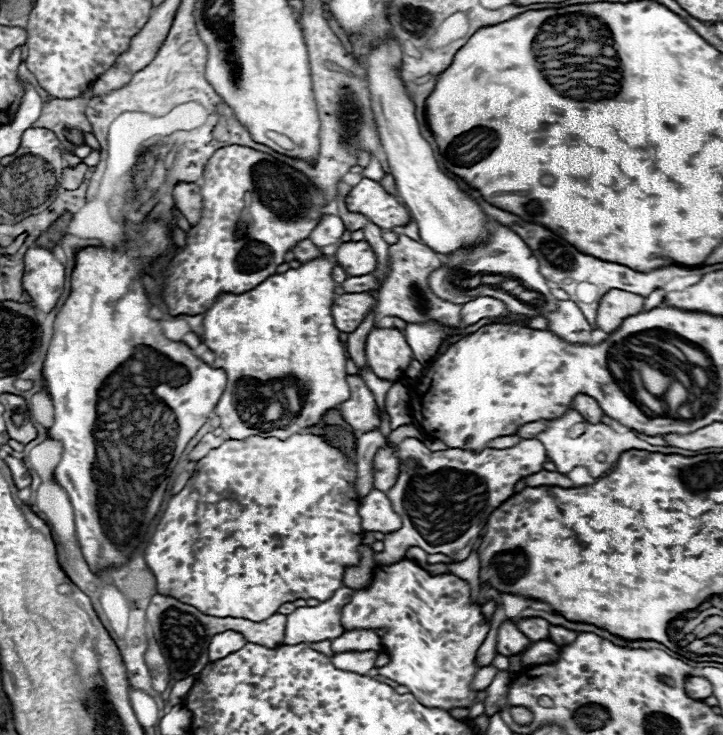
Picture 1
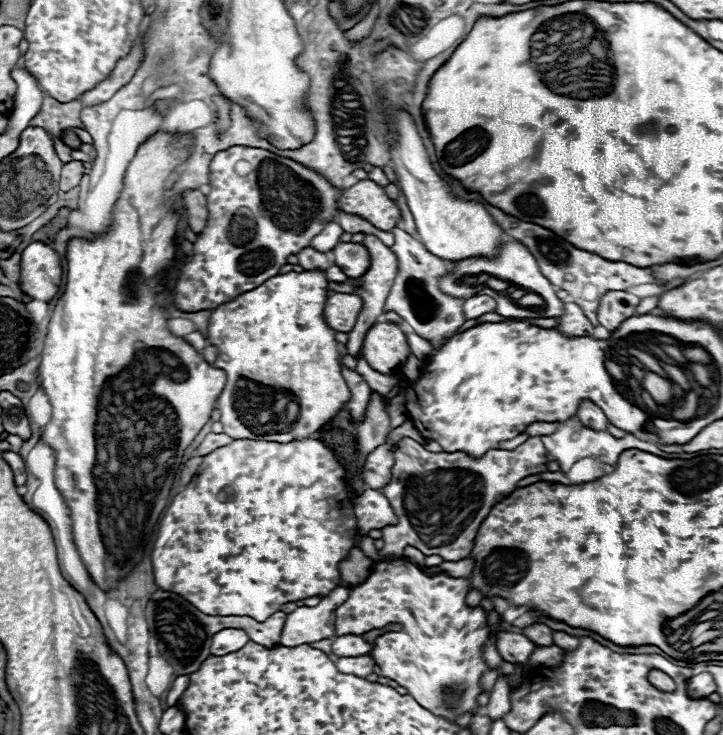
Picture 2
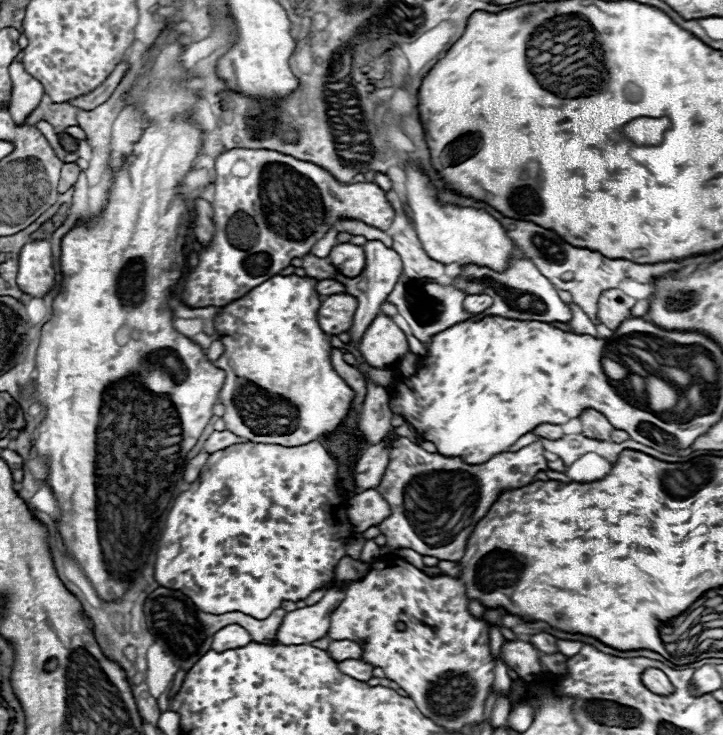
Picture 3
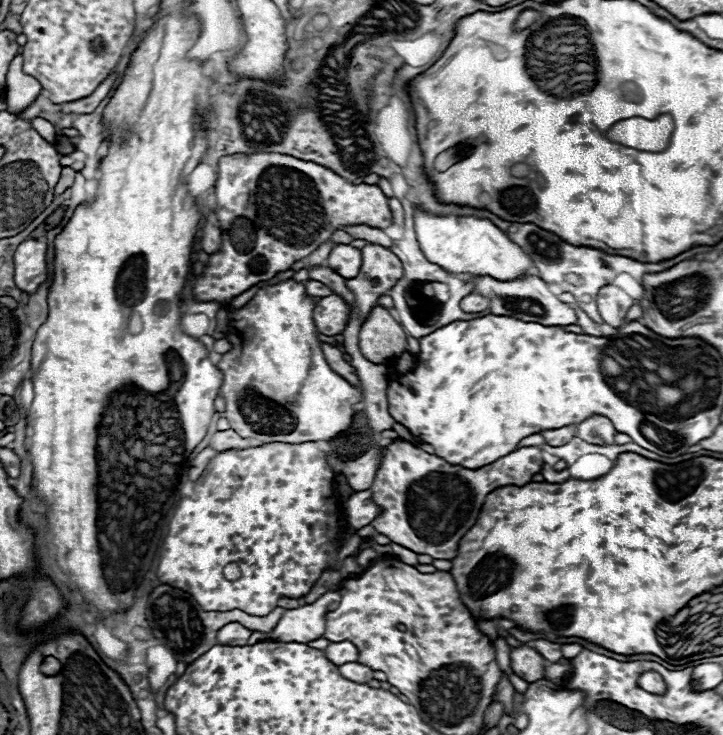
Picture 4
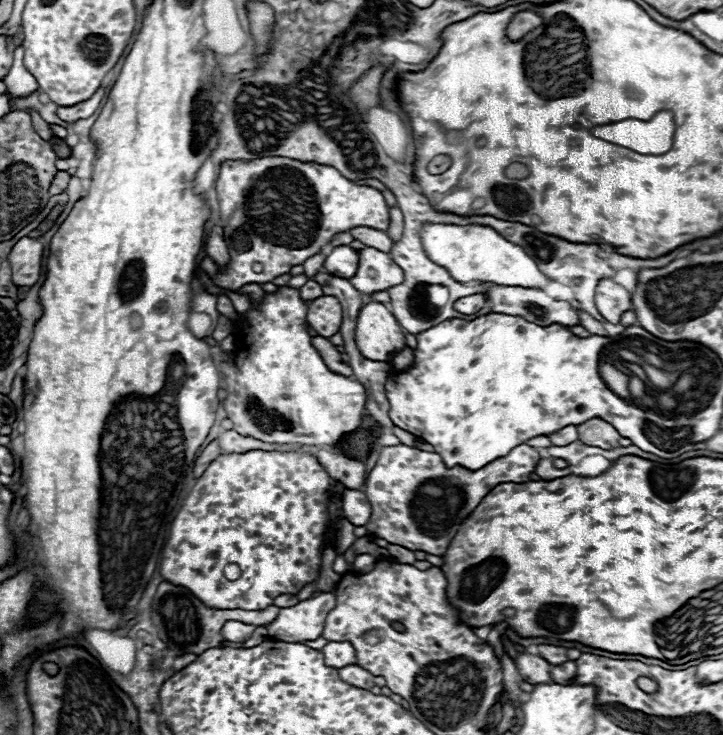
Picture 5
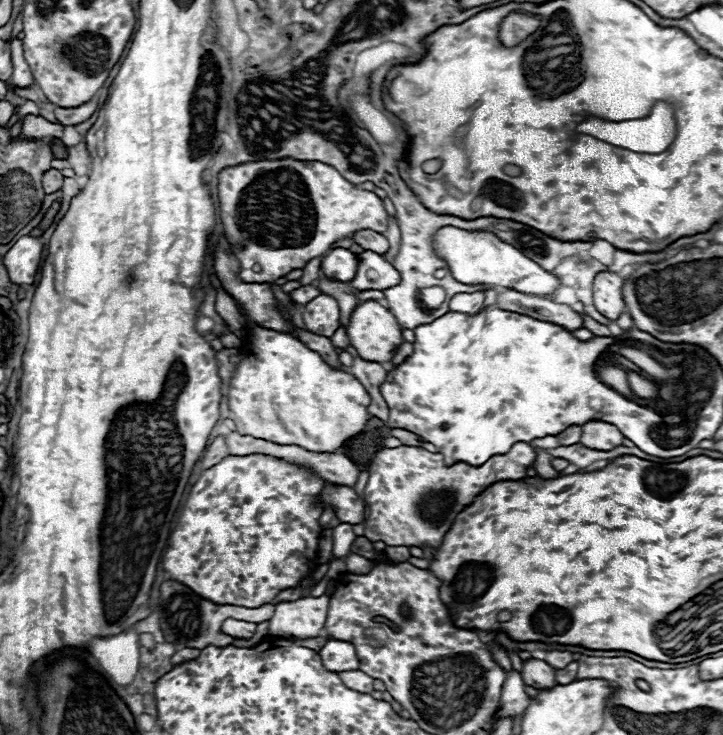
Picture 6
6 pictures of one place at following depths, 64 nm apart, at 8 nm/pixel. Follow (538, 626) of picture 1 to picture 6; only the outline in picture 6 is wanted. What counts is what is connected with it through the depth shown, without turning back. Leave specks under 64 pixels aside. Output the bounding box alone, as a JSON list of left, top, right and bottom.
[546,650,572,668]

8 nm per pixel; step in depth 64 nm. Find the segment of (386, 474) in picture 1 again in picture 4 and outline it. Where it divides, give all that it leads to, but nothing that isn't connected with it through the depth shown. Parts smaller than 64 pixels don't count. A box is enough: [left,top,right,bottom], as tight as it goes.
[328,446,382,490]

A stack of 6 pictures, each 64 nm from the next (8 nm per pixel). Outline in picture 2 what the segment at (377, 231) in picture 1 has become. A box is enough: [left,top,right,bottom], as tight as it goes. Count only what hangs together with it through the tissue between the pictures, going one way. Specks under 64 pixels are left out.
[346,234,398,358]

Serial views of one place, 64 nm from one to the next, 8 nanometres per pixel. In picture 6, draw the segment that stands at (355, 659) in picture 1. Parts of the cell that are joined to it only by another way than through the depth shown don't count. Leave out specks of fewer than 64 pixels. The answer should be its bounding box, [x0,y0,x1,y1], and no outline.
[340,670,374,694]

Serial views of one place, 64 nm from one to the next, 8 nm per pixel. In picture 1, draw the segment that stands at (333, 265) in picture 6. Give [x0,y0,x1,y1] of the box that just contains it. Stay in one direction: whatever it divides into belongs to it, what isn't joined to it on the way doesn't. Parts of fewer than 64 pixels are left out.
[336,240,376,276]

